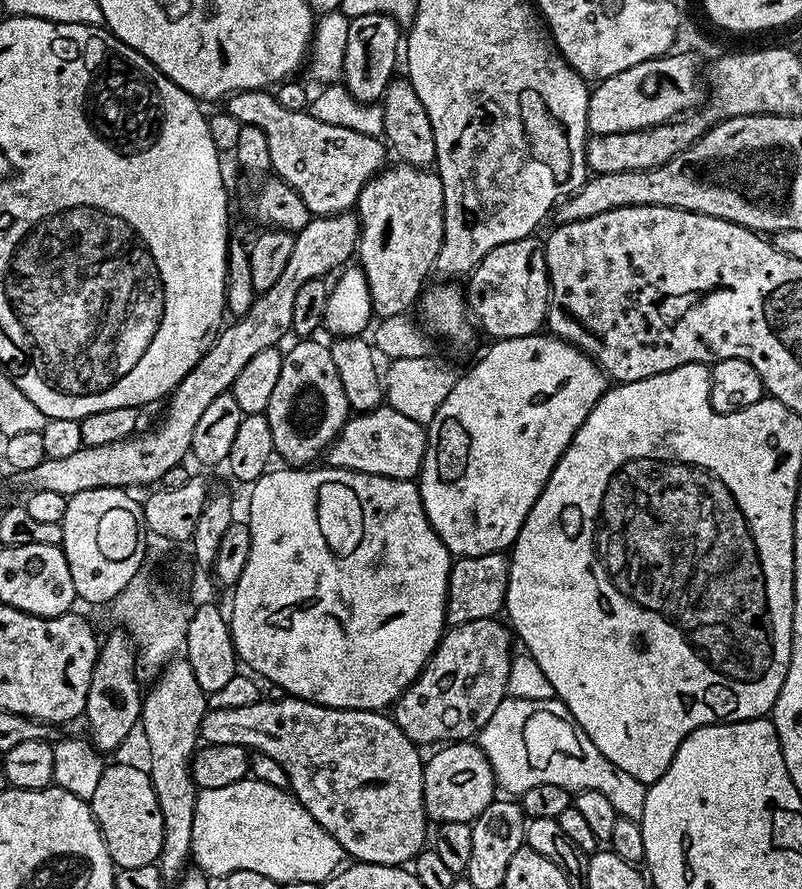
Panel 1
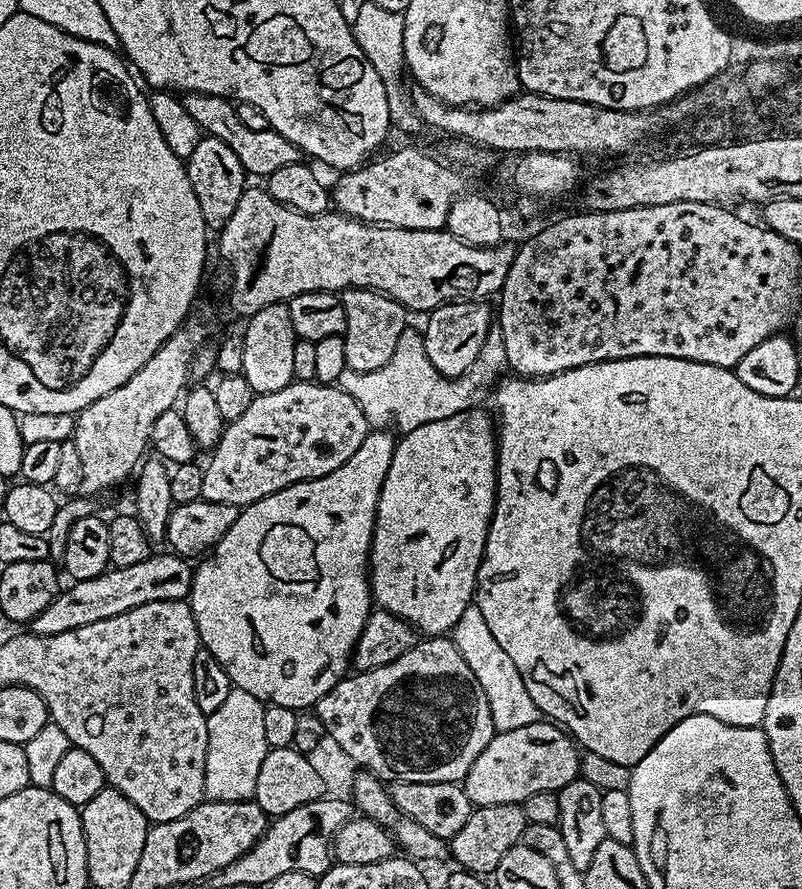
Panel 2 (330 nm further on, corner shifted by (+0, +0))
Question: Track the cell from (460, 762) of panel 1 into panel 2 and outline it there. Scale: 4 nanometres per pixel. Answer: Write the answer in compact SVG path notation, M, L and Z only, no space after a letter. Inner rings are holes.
M541 718L532 725L518 729L497 731L490 746L478 754L474 766L462 781L464 792L477 808L499 804L523 805L530 794L559 793L580 776L581 749L561 725Z

